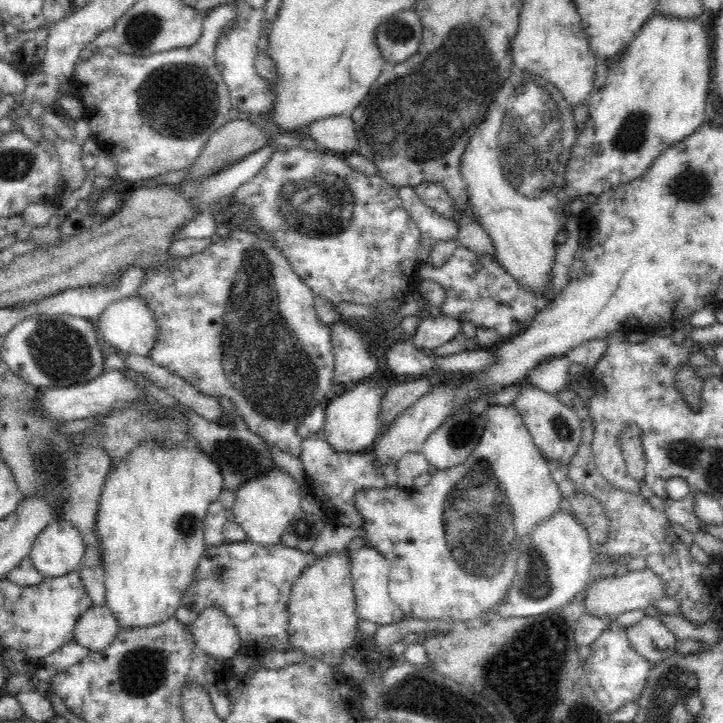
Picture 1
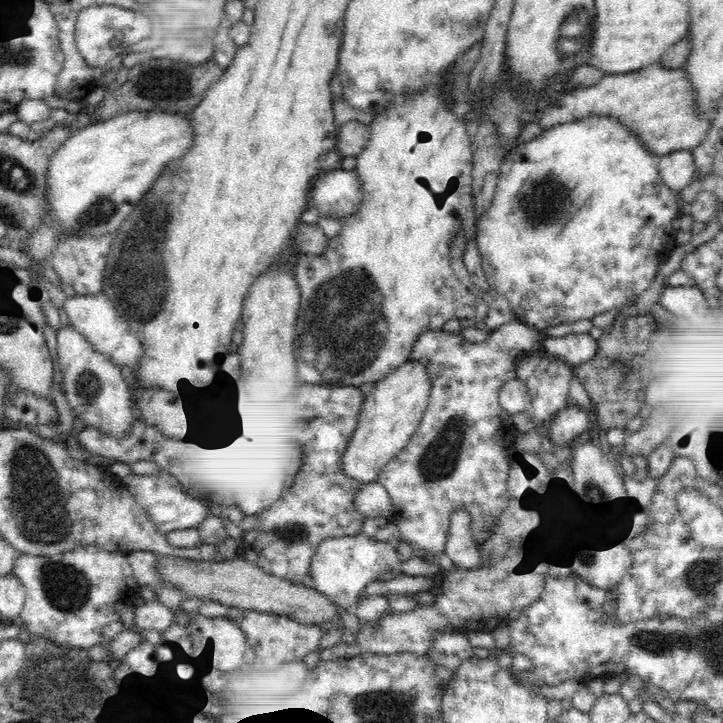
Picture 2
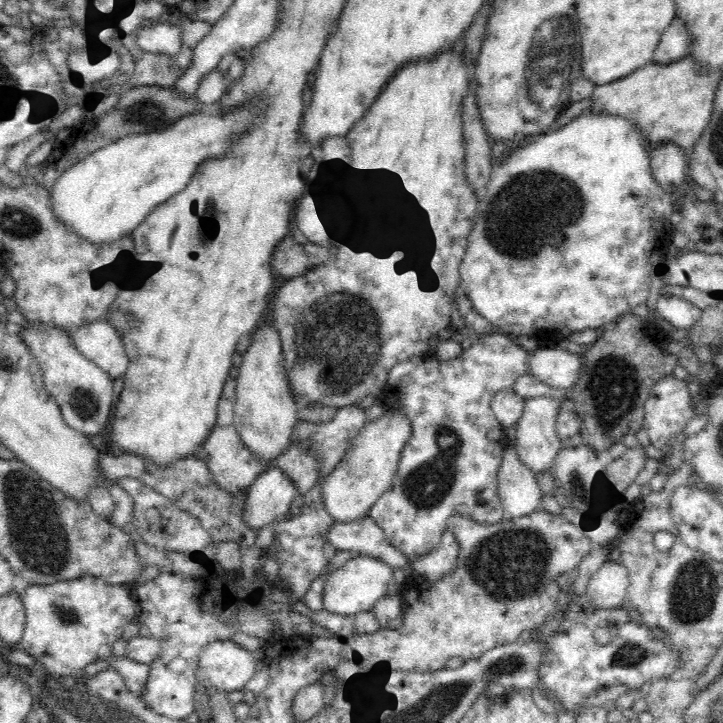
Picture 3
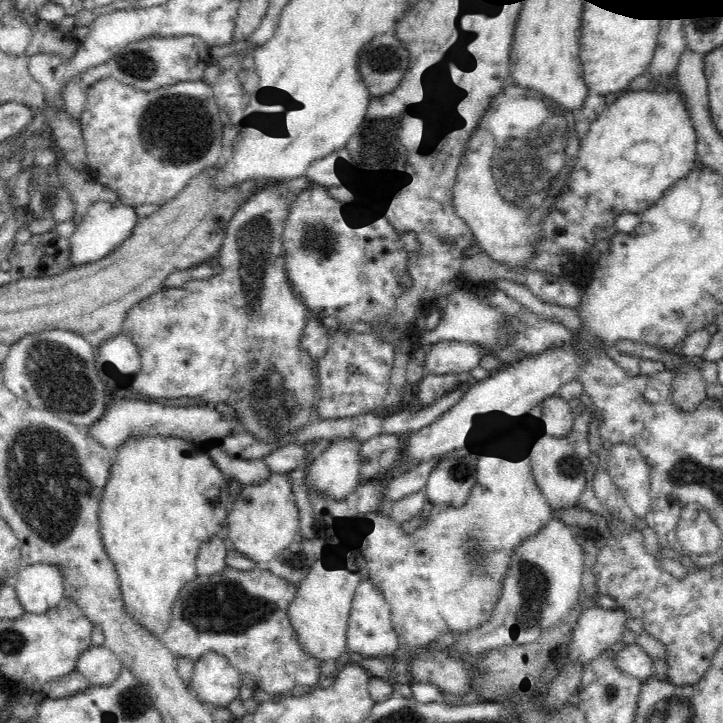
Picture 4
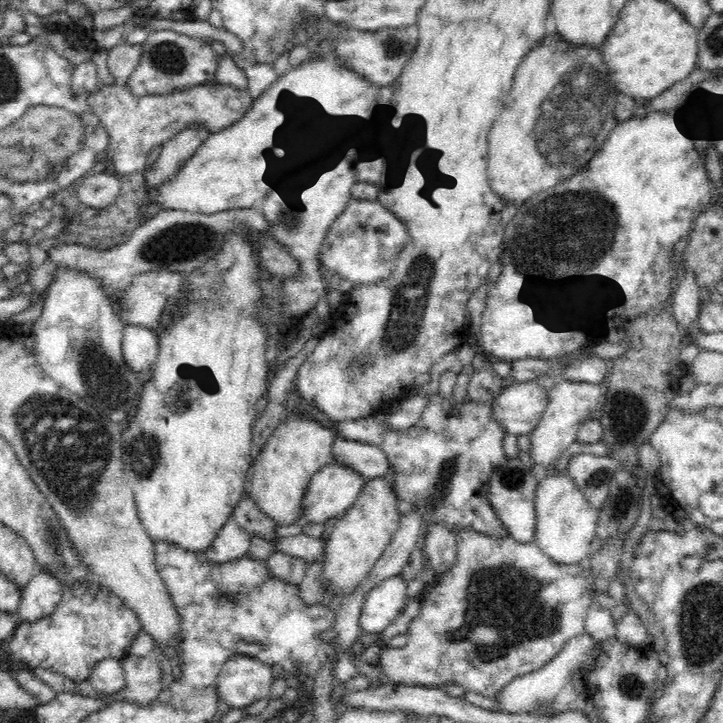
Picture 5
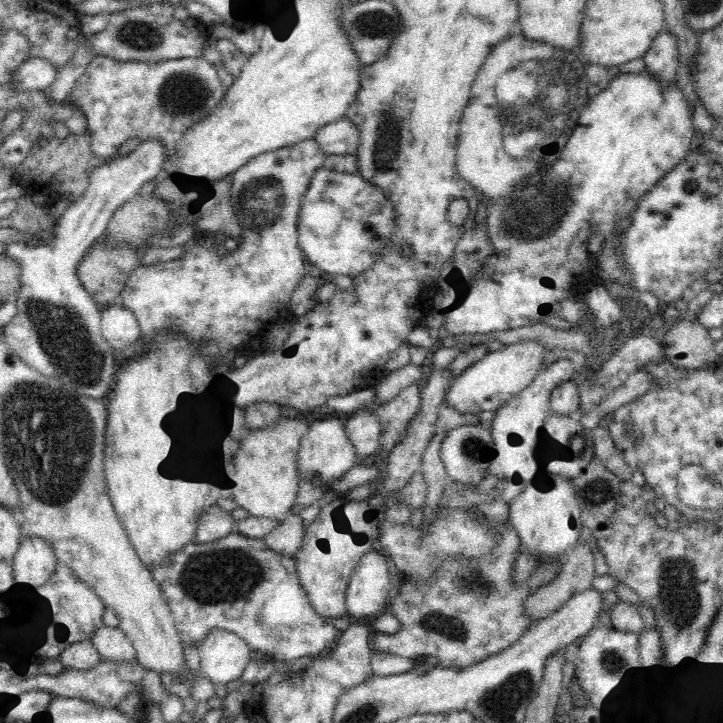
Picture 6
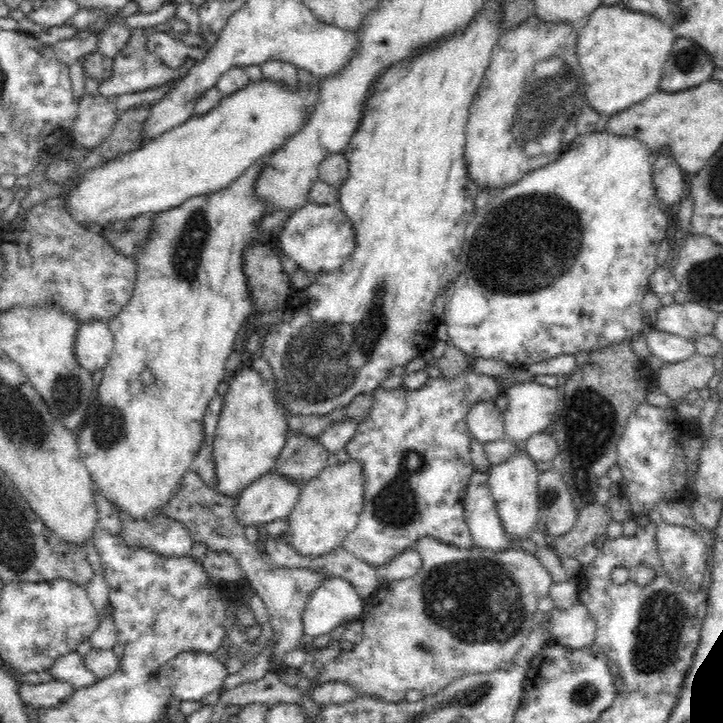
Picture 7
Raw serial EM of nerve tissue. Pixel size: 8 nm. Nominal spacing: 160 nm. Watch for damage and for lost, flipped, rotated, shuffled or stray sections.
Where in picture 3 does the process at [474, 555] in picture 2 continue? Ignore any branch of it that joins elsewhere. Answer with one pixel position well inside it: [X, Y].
[443, 559]

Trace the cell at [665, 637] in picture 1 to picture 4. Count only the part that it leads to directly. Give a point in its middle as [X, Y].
[633, 660]

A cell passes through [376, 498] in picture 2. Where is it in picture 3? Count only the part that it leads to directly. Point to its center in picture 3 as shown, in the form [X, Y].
[363, 536]

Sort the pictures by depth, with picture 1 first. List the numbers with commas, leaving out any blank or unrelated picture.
1, 4, 6, 5, 7, 3, 2

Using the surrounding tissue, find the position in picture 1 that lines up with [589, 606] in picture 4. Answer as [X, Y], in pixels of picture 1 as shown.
[593, 574]

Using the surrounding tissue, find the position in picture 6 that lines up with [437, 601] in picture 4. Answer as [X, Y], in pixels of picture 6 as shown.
[441, 569]

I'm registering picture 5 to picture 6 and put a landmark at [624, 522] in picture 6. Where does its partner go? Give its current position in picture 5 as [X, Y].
[645, 549]

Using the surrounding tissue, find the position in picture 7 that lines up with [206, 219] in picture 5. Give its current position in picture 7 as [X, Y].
[171, 211]

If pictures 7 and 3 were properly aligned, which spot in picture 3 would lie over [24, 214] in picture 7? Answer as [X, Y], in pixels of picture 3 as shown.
[33, 210]

